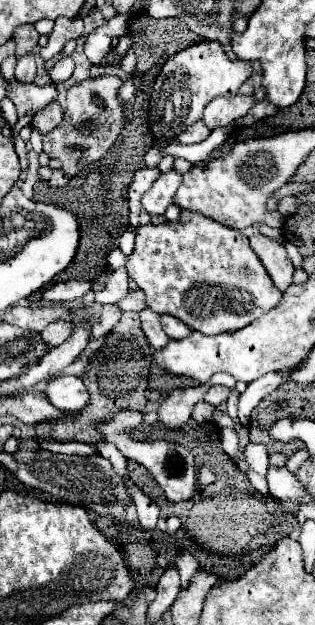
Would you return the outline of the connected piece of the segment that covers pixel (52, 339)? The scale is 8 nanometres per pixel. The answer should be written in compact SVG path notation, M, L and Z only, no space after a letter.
M62 321L62 323L50 323L42 331L42 341L46 343L46 347L56 347L56 345L64 343L70 337L72 329L74 329L74 325L66 323L66 321Z

